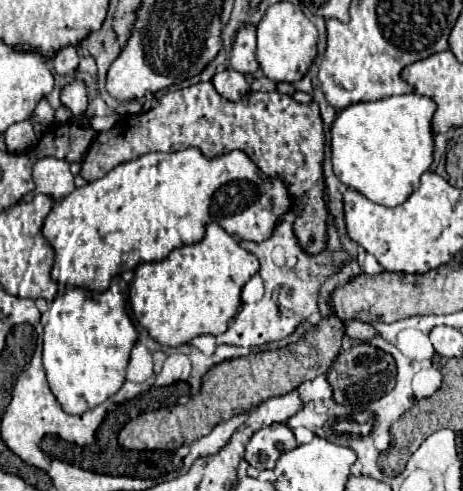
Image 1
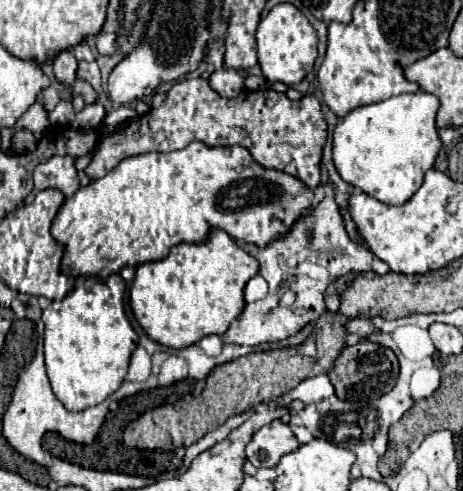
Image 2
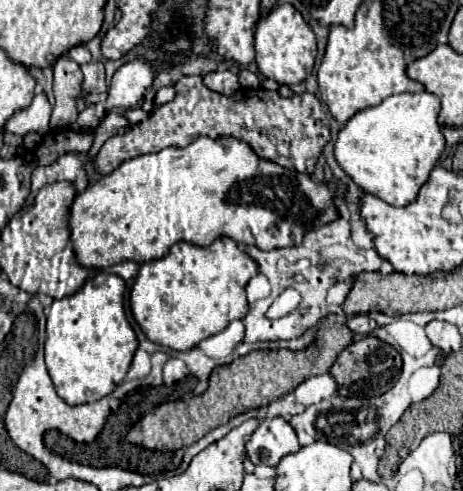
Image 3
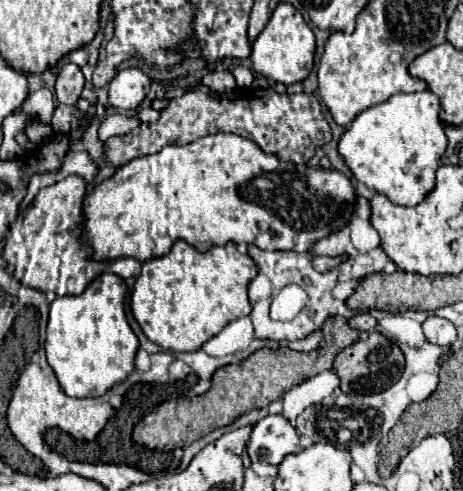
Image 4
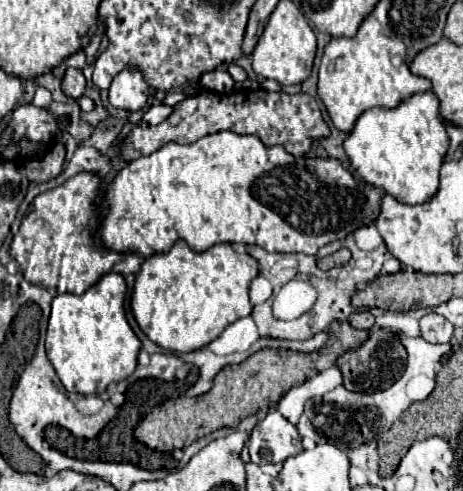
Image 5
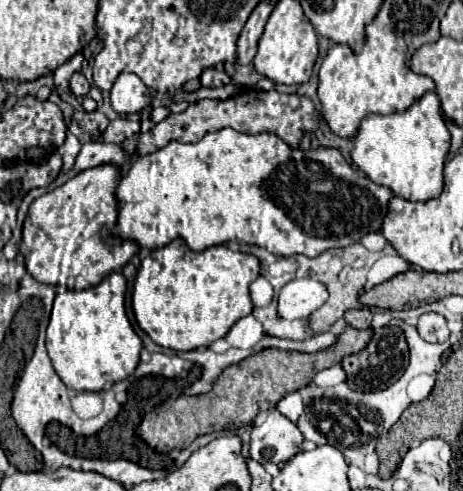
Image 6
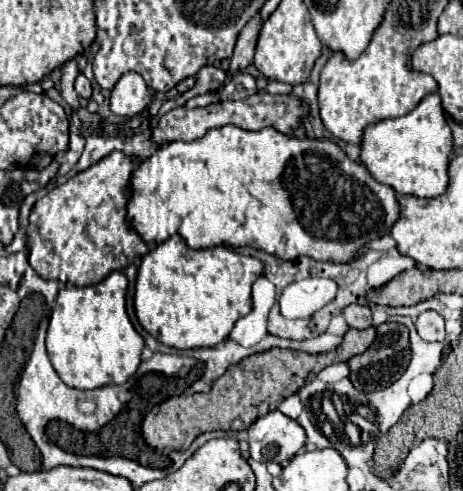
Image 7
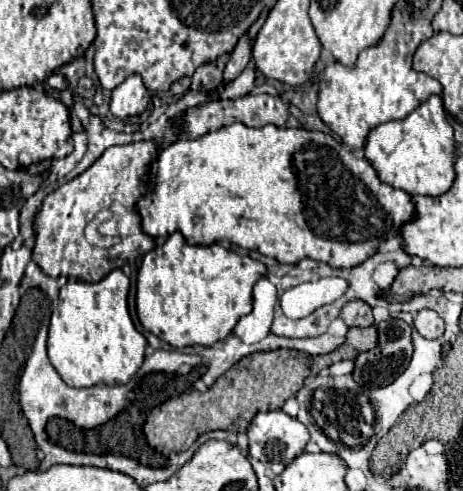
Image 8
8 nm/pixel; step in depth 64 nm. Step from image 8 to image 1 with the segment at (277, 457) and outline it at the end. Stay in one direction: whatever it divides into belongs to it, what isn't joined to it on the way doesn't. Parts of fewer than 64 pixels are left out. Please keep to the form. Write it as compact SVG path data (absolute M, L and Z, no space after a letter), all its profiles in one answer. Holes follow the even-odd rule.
M270 424L262 430L258 430L250 442L246 444L246 462L258 470L264 470L264 468L274 468L276 460L296 448L298 442L292 434L292 430L286 426L286 424Z

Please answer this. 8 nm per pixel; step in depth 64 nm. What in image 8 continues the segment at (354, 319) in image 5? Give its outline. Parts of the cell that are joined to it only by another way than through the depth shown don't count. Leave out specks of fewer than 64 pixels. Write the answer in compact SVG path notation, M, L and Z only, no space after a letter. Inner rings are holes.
M350 300L342 312L340 318L346 322L346 326L358 326L358 328L366 328L374 324L372 318L372 308L364 302L364 300Z

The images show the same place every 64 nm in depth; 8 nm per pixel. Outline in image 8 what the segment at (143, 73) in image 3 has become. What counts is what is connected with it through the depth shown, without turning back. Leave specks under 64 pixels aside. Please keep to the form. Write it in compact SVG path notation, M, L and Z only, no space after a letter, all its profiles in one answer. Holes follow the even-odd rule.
M132 74L128 76L120 86L112 90L112 100L110 100L110 112L124 120L130 116L142 114L150 104L150 94L142 82L140 76Z

